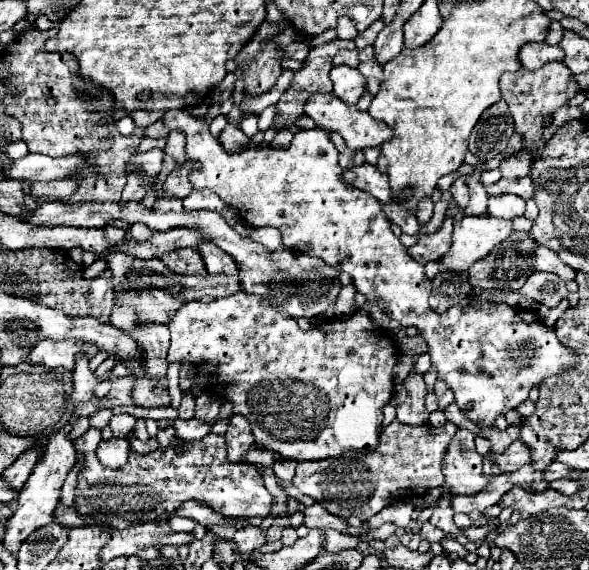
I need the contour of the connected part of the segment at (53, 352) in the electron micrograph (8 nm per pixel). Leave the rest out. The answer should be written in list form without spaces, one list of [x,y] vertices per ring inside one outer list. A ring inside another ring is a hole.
[[[40,341],[28,355],[28,361],[30,365],[44,365],[50,369],[64,367],[72,371],[76,353],[88,353],[88,357],[94,357],[96,351],[94,345],[80,345],[80,341]]]

